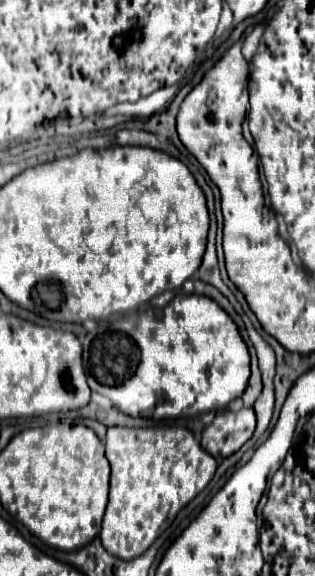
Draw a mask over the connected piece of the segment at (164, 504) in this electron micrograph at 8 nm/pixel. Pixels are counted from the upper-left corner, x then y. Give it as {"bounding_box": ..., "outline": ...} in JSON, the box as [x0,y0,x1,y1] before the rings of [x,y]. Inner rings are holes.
{"bounding_box":[101,428,217,560],"outline":[[[107,428],[105,438],[107,460],[111,464],[111,490],[109,490],[107,510],[103,516],[101,528],[101,544],[109,554],[117,558],[131,560],[143,554],[161,534],[161,530],[171,526],[181,508],[185,508],[213,478],[217,470],[217,460],[207,454],[193,432],[185,428]]]}

